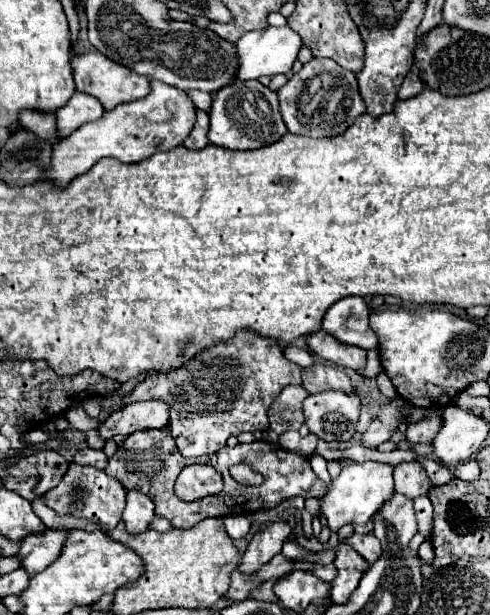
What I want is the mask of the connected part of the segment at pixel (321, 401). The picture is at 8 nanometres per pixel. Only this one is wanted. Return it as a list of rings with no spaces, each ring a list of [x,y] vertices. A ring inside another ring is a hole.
[[[342,390],[310,394],[304,404],[306,426],[324,442],[348,442],[356,432],[360,416],[360,396]]]

